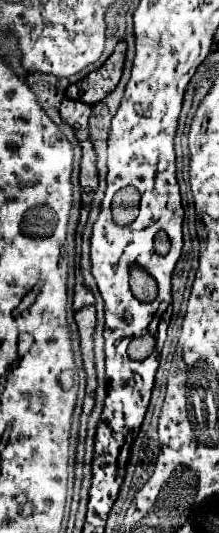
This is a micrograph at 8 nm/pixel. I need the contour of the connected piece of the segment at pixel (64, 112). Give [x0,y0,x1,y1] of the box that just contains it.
[61,100,95,162]

